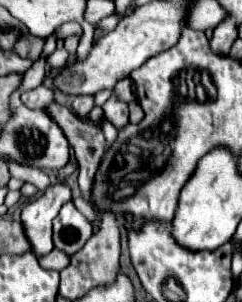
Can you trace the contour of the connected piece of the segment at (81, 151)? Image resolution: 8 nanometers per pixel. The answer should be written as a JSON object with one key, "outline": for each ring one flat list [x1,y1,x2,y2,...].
{"outline":[[58,102,50,104,48,112,58,122,58,126,64,130,70,146,76,152,76,160,80,166,80,176,78,176,80,192,82,192,82,198,88,204,92,204,90,202,92,180,96,178,96,172,100,168,100,160,104,156,104,146,106,146,104,134,94,124,86,124,80,118,76,118,68,108,64,108]]}

